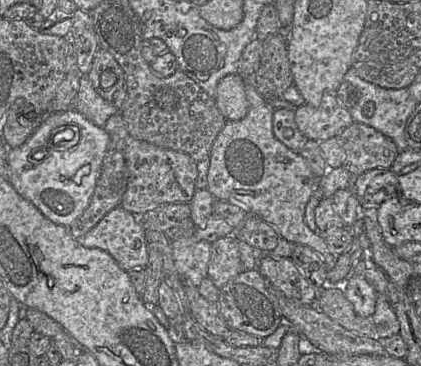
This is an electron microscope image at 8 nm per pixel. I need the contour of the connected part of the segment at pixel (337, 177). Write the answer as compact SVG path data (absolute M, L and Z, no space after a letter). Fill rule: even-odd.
M343 166L329 169L328 172L321 177L318 190L311 196L306 205L304 220L312 231L317 231L315 223L315 208L322 198L333 197L334 193L339 189L352 190L353 176Z

